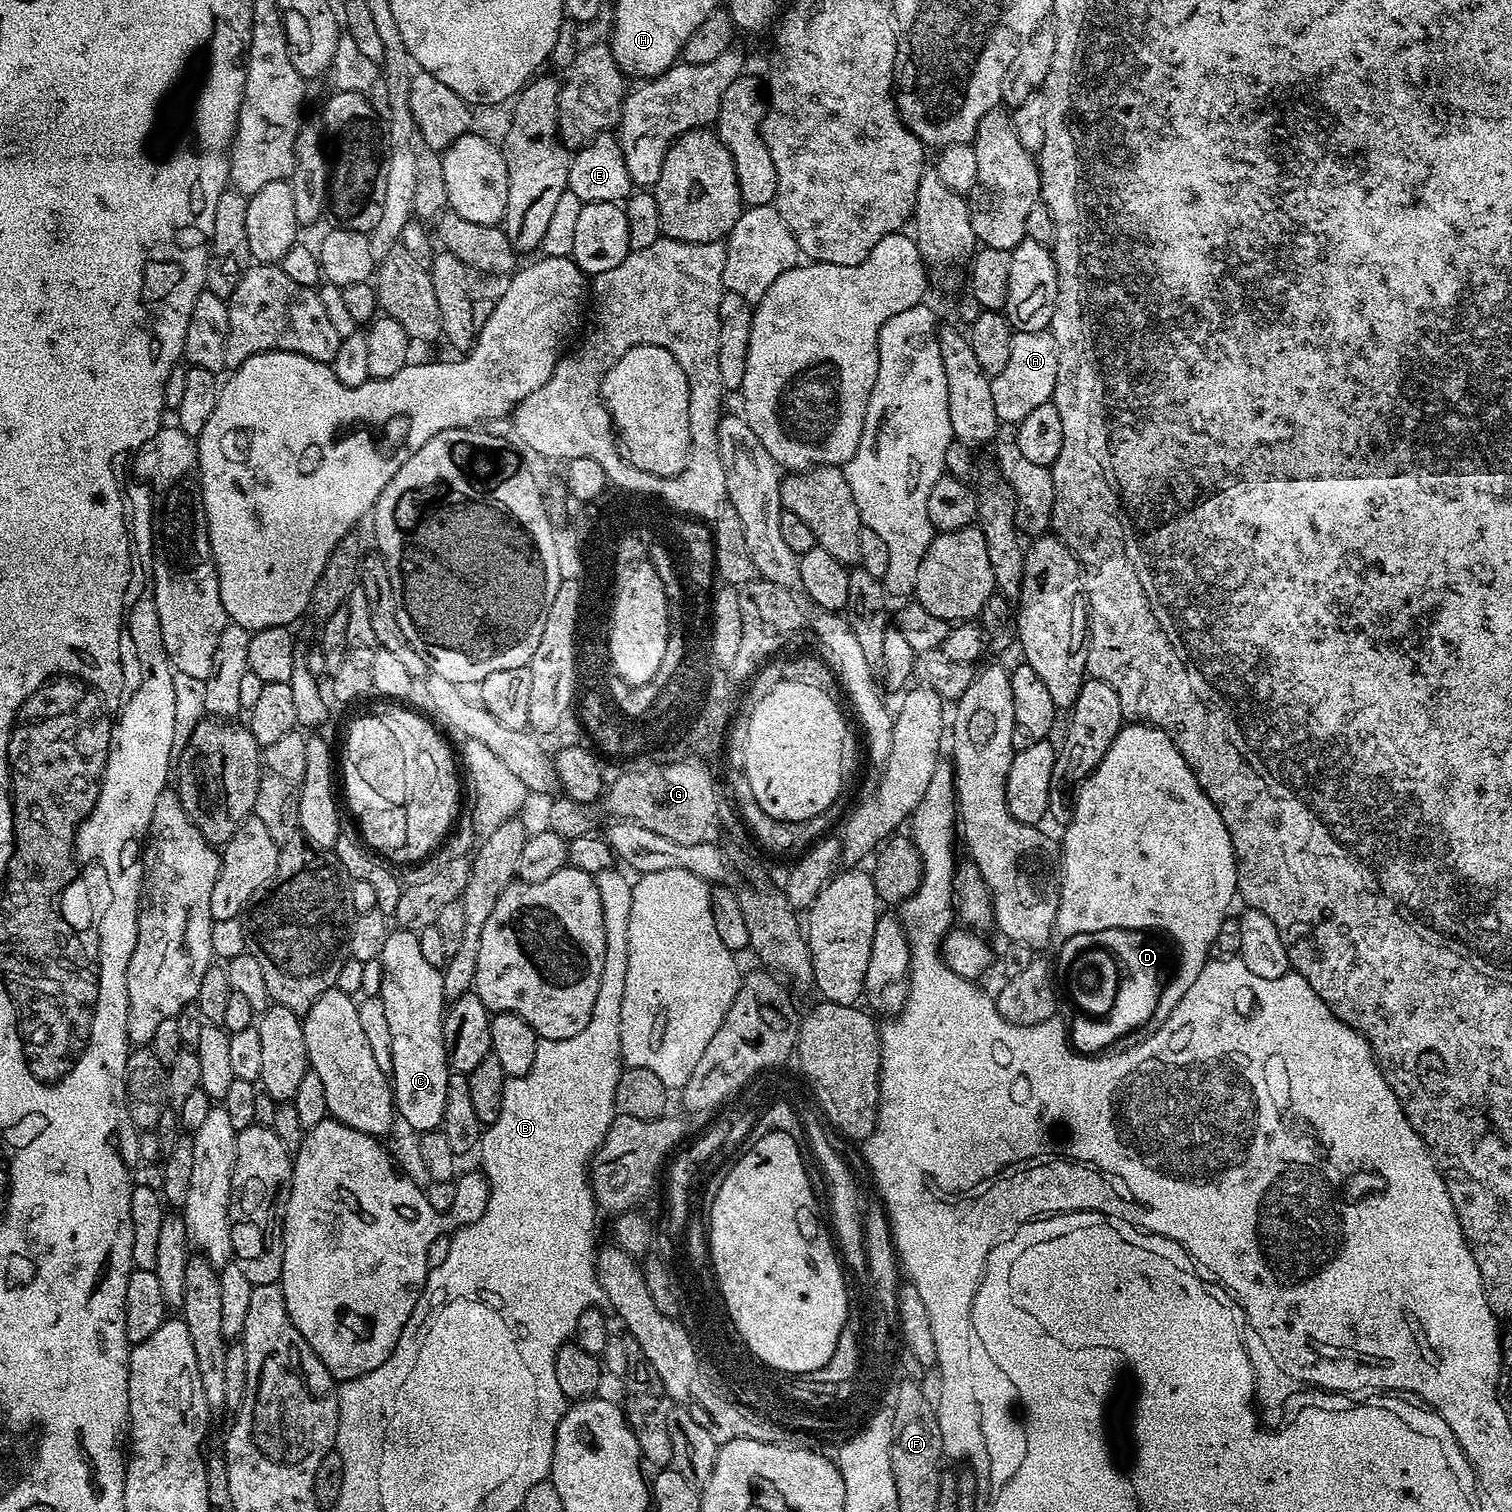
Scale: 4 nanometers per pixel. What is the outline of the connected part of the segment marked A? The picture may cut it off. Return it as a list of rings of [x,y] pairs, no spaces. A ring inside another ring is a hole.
[[[1051,331],[1016,332],[1012,337],[1010,362],[1006,362],[1006,370],[991,377],[997,421],[1017,425],[1022,418],[1026,418],[1026,414],[1049,403],[1057,378],[1058,346]]]

